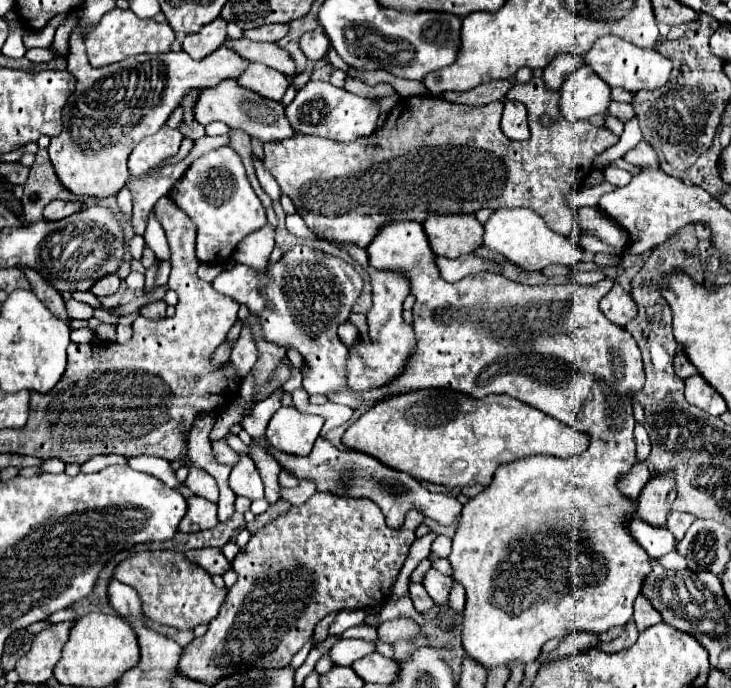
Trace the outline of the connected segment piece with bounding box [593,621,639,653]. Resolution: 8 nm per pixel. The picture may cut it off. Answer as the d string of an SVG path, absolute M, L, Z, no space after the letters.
M631 621L631 623L627 623L627 627L625 627L625 631L615 639L615 641L611 641L611 643L595 643L593 647L595 649L599 649L599 651L605 651L605 653L617 653L617 651L623 651L625 647L631 647L635 641L637 641L637 629L635 629L635 623Z

